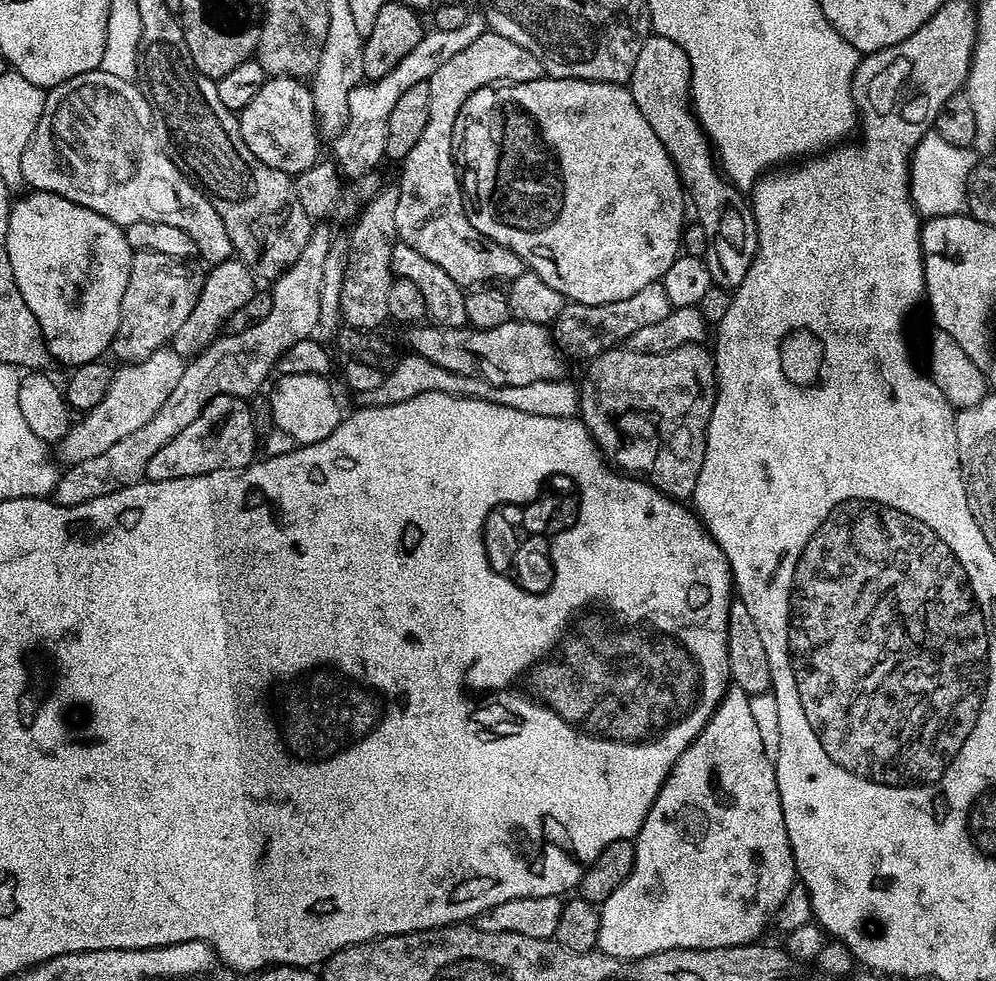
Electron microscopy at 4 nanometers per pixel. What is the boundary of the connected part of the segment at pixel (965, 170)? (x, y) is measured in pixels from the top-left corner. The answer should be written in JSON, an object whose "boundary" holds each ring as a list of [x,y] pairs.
{"boundary":[[[930,131],[918,142],[918,146],[912,151],[912,162],[908,166],[908,192],[912,196],[912,204],[921,217],[949,216],[950,214],[961,214],[967,209],[967,179],[978,165],[978,156],[972,148],[953,146],[946,142],[942,134]]]}

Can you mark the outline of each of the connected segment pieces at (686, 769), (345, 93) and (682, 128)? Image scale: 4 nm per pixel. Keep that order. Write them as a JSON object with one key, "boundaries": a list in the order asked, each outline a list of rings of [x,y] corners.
{"boundaries":[[[[730,686],[724,691],[724,696],[718,702],[718,706],[714,710],[714,714],[706,722],[706,726],[696,738],[694,742],[690,742],[690,746],[686,746],[686,750],[682,750],[682,754],[674,766],[670,770],[670,774],[666,778],[666,782],[662,786],[662,790],[658,790],[658,798],[654,798],[654,806],[650,806],[650,814],[646,814],[646,818],[640,827],[640,833],[634,837],[636,845],[636,857],[634,858],[634,866],[630,870],[630,874],[626,878],[626,882],[622,882],[622,886],[618,886],[618,890],[614,890],[614,894],[610,894],[610,898],[606,898],[604,904],[599,905],[600,910],[600,942],[598,945],[599,951],[606,956],[618,958],[621,962],[631,962],[642,958],[646,954],[654,954],[662,950],[670,950],[671,948],[729,948],[730,946],[742,946],[750,944],[761,939],[760,936],[764,932],[764,927],[773,923],[776,911],[782,906],[782,902],[786,902],[786,894],[790,894],[793,884],[797,883],[796,863],[794,862],[794,854],[790,846],[790,838],[786,834],[786,818],[782,814],[782,798],[778,790],[778,782],[776,781],[776,766],[773,757],[766,754],[766,746],[762,746],[762,733],[758,730],[758,725],[754,723],[754,714],[750,710],[749,696],[742,691],[741,688]]],[[[346,18],[329,19],[326,26],[326,42],[322,42],[322,54],[318,58],[318,66],[310,77],[316,125],[320,127],[321,137],[335,138],[347,126],[350,92],[365,79],[362,70],[364,38],[365,36],[358,34],[354,22]]],[[[650,34],[642,42],[638,62],[634,62],[630,91],[638,110],[642,110],[646,122],[658,134],[658,142],[666,146],[674,162],[680,182],[684,185],[690,204],[696,207],[695,219],[706,230],[706,242],[709,243],[706,263],[710,278],[717,288],[735,290],[746,278],[746,270],[754,262],[756,253],[756,219],[747,199],[742,197],[741,189],[735,188],[720,171],[714,155],[712,143],[704,132],[704,127],[696,121],[692,111],[692,75],[690,62],[670,38]]]]}

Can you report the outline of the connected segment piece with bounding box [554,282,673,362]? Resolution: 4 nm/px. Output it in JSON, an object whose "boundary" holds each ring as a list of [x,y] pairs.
{"boundary":[[[657,282],[642,286],[638,294],[630,294],[630,298],[622,298],[622,302],[606,302],[598,306],[565,303],[562,314],[558,314],[554,322],[554,335],[561,352],[569,357],[577,356],[581,362],[587,362],[598,354],[623,345],[630,338],[630,334],[634,334],[634,330],[654,326],[654,322],[666,318],[666,314],[670,314],[672,310],[673,306],[670,298],[666,298],[663,283]]]}

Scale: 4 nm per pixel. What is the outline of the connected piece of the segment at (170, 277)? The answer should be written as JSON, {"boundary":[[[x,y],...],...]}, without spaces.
{"boundary":[[[133,252],[126,294],[122,294],[122,314],[110,349],[117,361],[137,364],[150,358],[150,354],[165,347],[174,334],[178,334],[190,310],[194,310],[194,302],[198,302],[198,294],[202,294],[204,285],[205,273],[202,268],[200,272],[201,265],[192,263],[196,262],[170,258],[170,254]]]}

